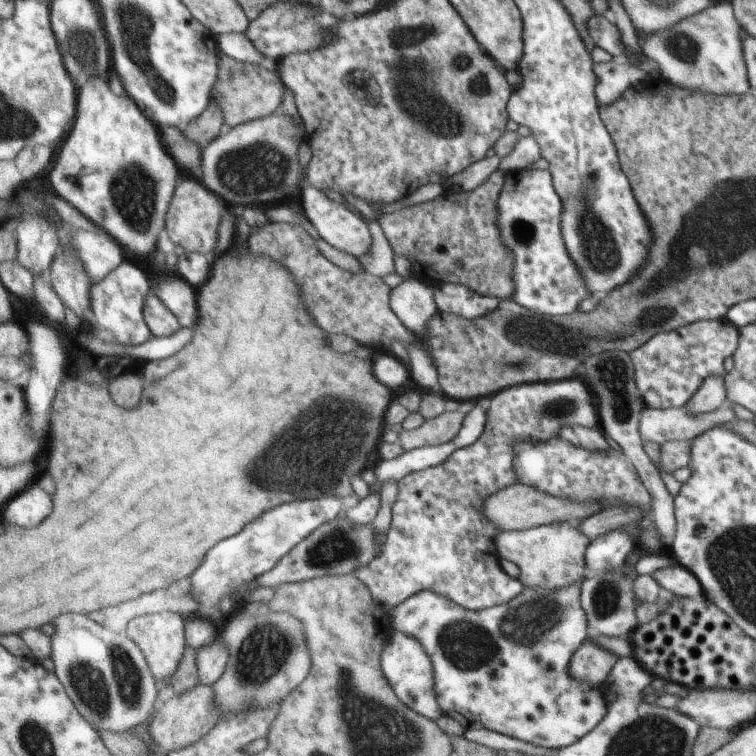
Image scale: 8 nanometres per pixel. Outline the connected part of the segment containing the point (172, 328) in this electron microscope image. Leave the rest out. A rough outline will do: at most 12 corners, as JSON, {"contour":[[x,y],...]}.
{"contour":[[151,291],[145,300],[145,323],[156,338],[180,330],[176,317]]}

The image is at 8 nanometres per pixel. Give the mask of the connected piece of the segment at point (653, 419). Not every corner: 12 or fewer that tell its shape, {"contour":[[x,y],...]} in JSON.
{"contour":[[726,400],[715,411],[651,409],[639,420],[642,440],[692,441],[736,413]]}

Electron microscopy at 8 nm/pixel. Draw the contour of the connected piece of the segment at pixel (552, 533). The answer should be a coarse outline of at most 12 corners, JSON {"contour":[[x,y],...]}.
{"contour":[[568,521],[502,531],[526,587],[586,580],[591,543]]}

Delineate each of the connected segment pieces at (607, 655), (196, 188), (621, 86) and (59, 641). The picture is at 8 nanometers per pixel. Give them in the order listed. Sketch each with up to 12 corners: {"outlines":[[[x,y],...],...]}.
{"outlines":[[[586,638],[569,673],[594,687],[608,678],[617,654]],[[196,178],[173,192],[166,230],[214,257],[226,204]],[[617,58],[594,63],[598,102],[611,105],[650,70]],[[56,620],[53,662],[96,728],[150,723],[158,682],[132,639]]]}

